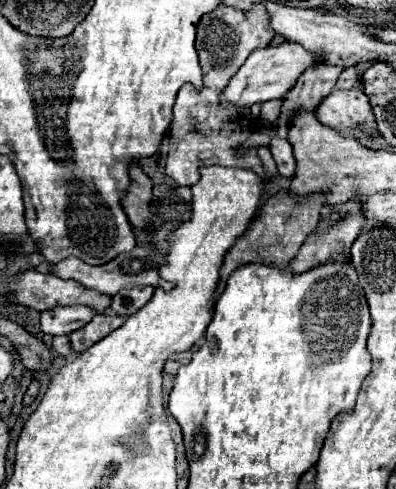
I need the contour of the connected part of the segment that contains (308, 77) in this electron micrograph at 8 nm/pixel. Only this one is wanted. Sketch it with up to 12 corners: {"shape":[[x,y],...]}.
{"shape":[[309,68],[283,98],[277,132],[287,140],[295,108],[315,112],[343,68]]}

